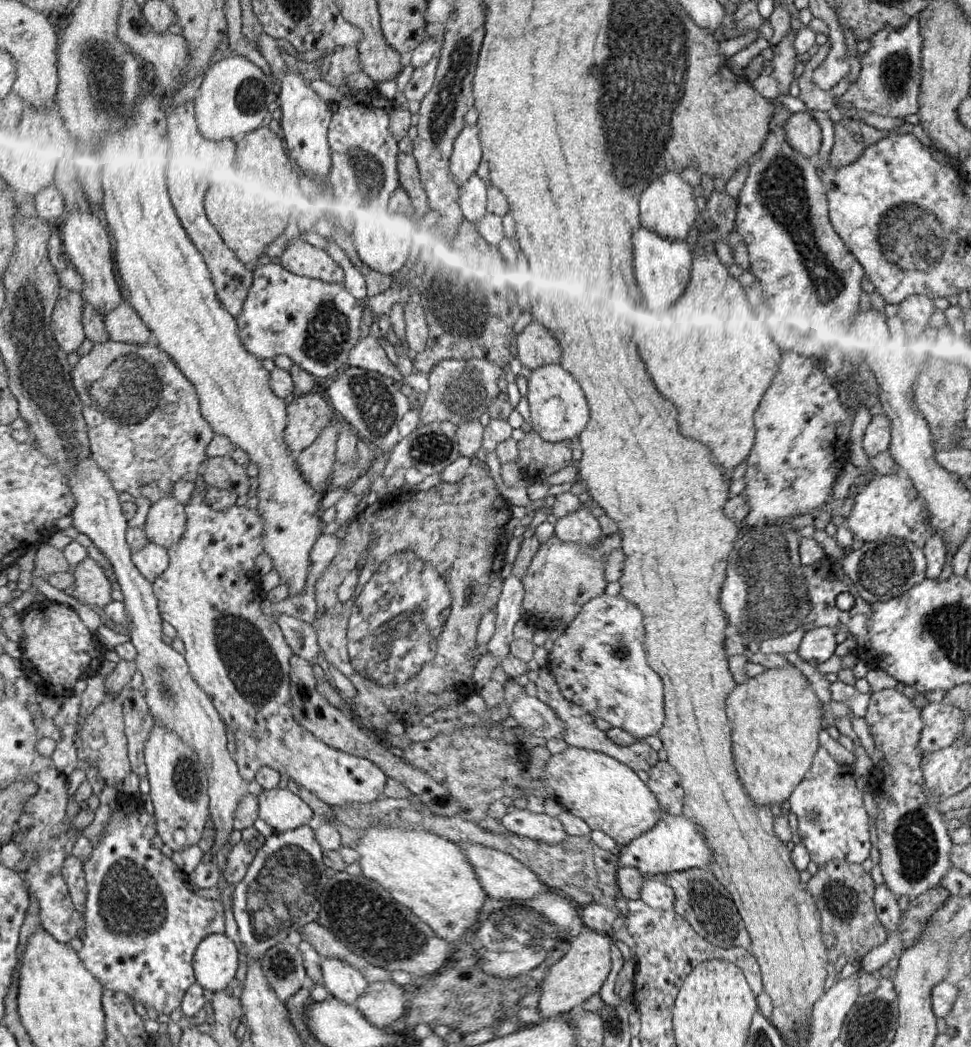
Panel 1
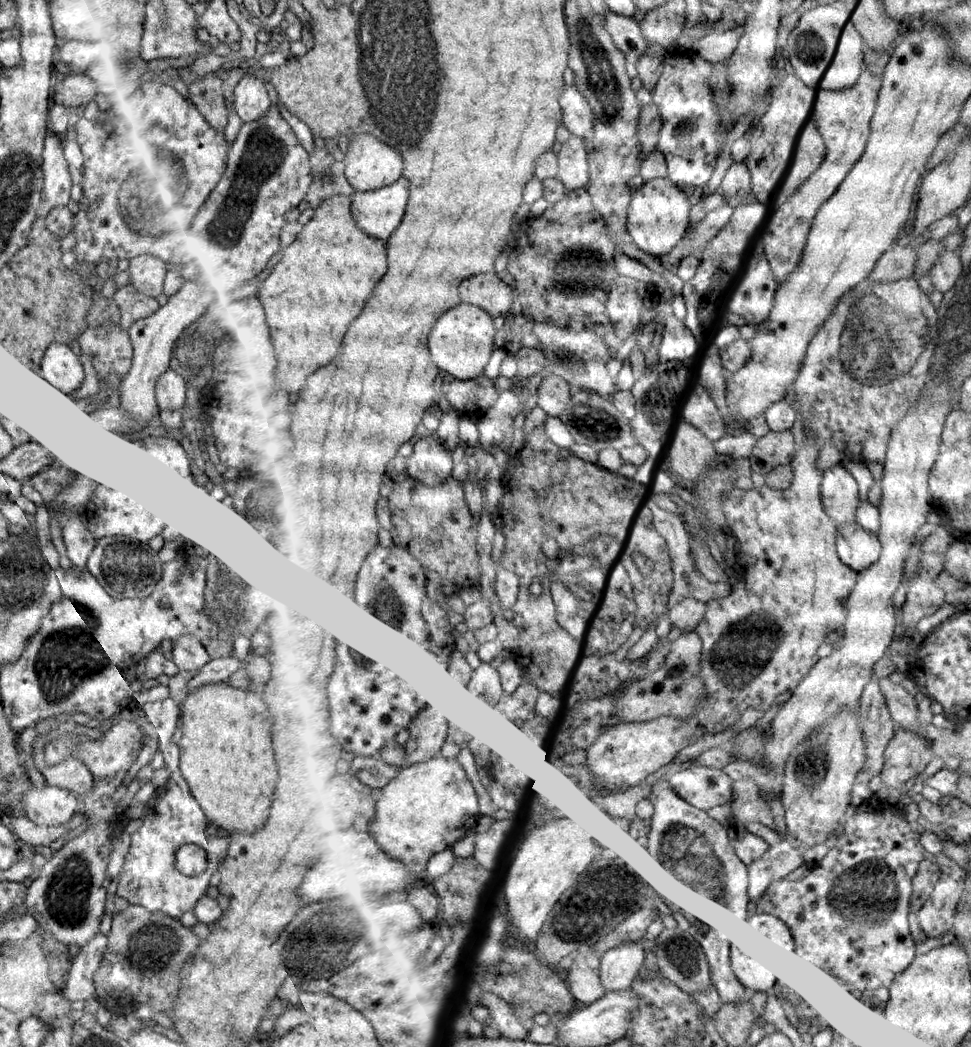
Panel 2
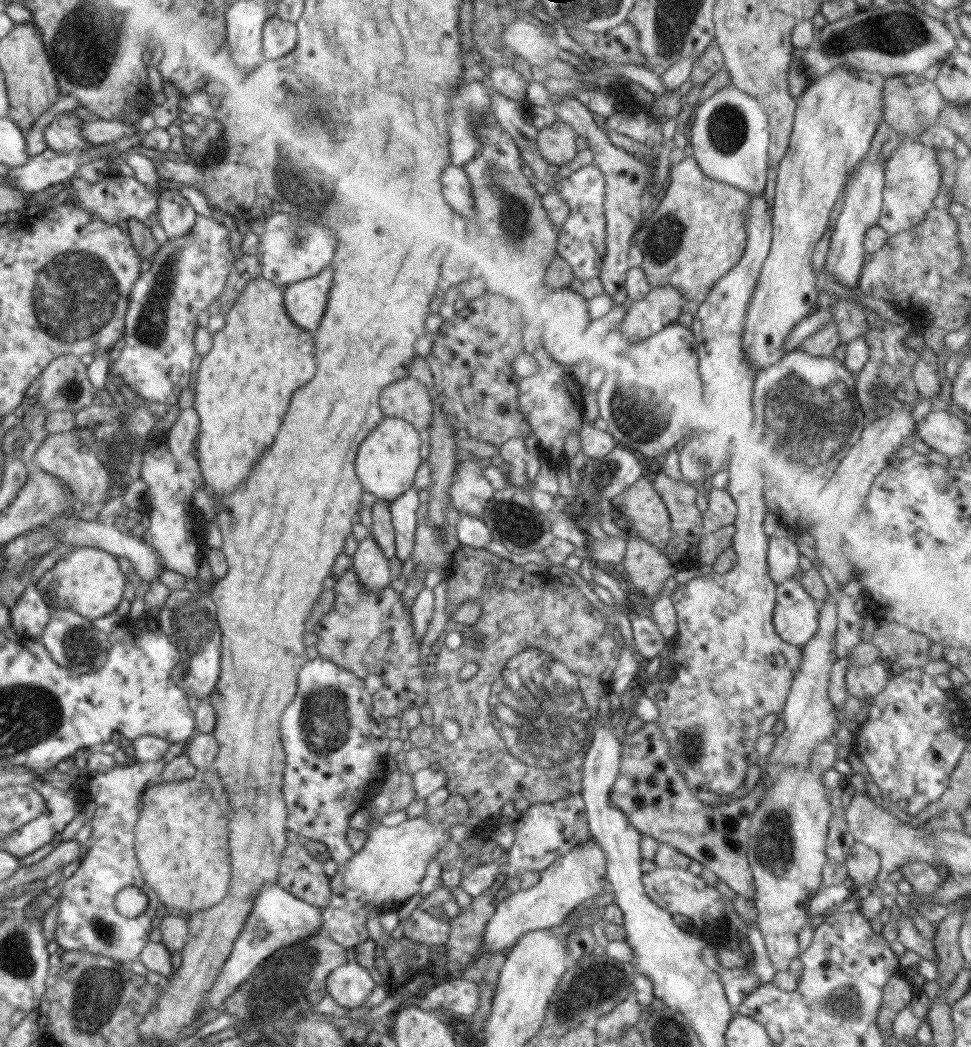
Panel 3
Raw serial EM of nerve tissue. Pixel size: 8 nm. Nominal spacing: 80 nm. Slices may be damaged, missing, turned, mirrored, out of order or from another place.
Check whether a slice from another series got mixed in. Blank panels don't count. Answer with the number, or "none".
none

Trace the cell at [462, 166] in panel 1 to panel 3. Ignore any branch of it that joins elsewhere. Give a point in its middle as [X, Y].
[456, 183]

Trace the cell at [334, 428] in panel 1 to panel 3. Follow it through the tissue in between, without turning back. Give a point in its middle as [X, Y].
[645, 565]

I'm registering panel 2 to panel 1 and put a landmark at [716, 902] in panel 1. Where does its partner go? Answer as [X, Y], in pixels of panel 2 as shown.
[310, 934]

